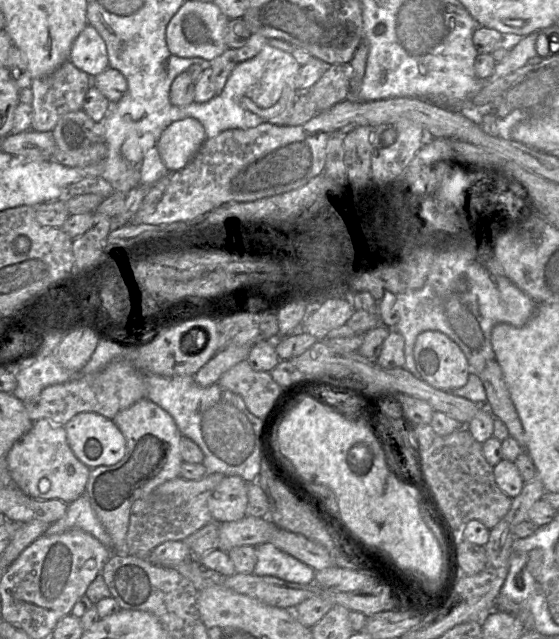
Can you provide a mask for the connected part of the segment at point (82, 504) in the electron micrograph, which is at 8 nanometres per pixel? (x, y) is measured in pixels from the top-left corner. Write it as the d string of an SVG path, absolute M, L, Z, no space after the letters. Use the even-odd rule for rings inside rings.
M85 493L68 504L65 515L55 523L50 524L44 535L62 534L72 529L81 529L91 534L113 551L112 539L98 519Z

